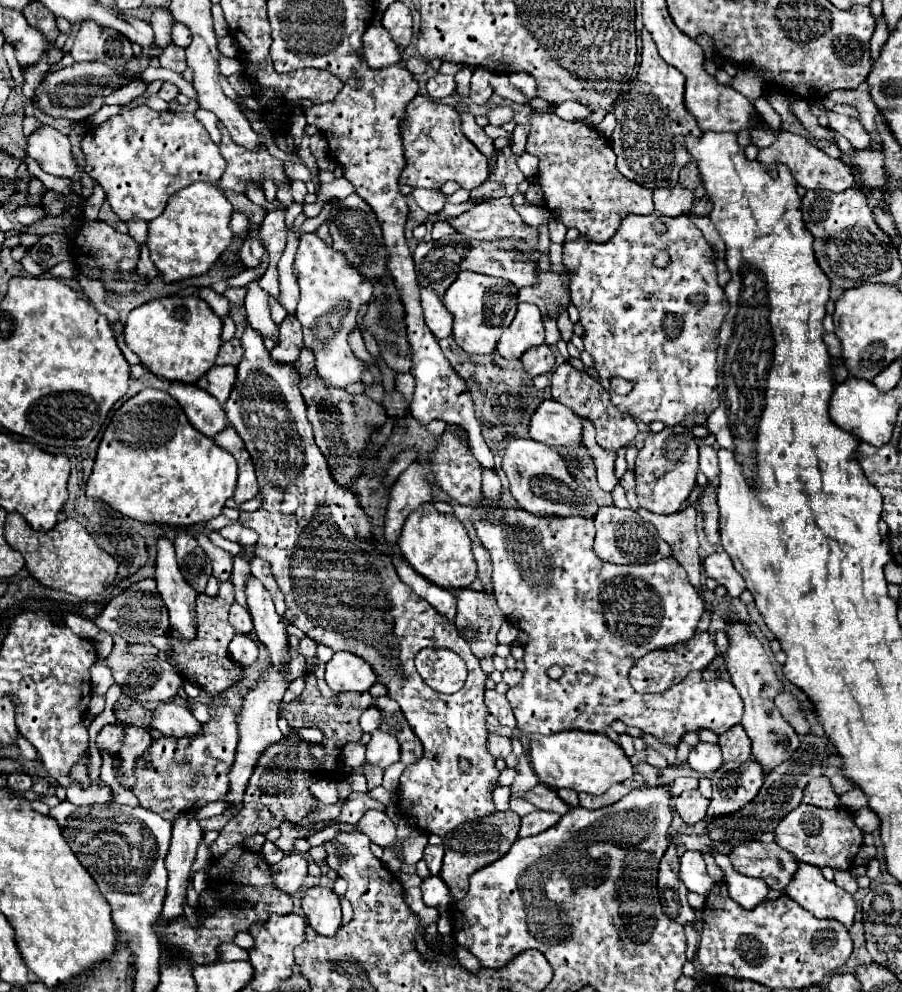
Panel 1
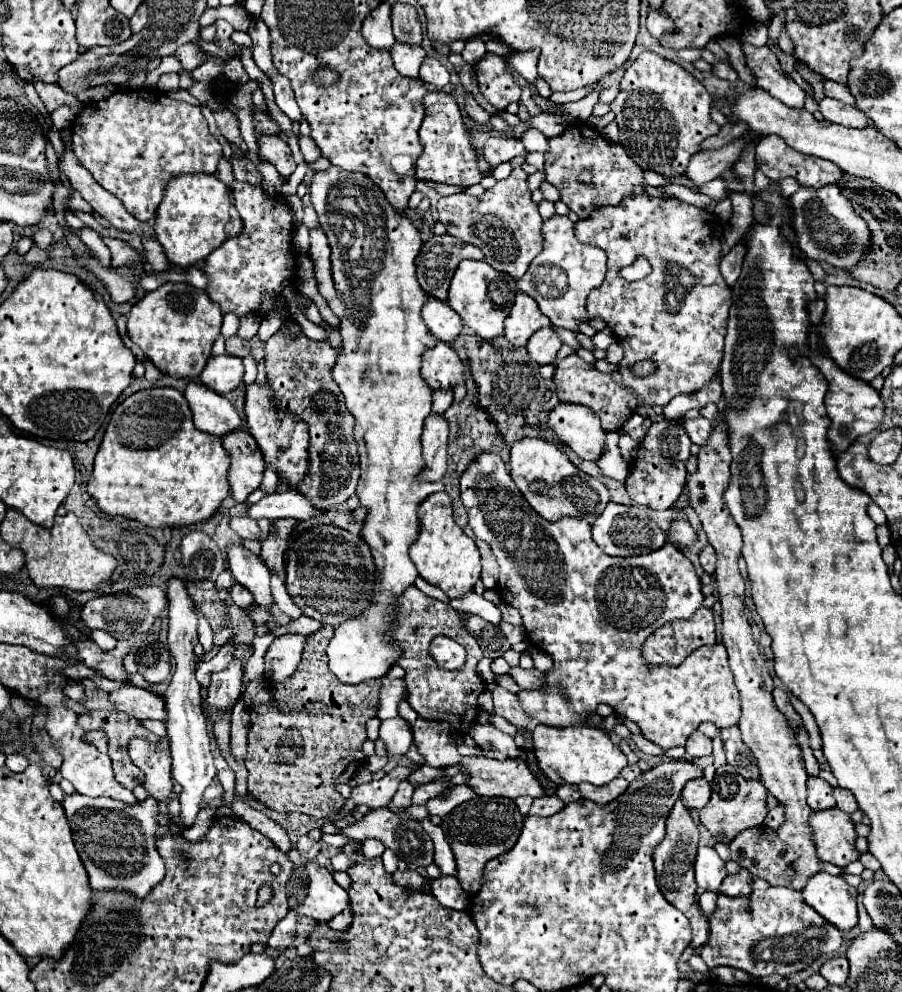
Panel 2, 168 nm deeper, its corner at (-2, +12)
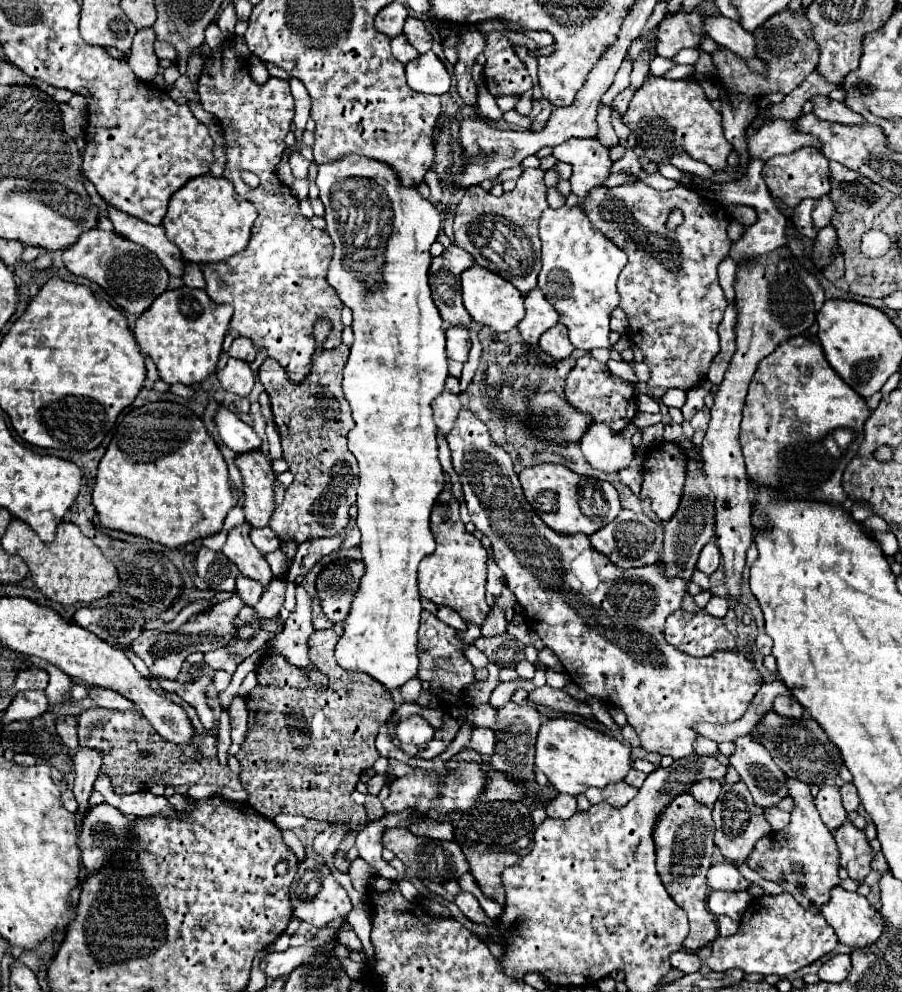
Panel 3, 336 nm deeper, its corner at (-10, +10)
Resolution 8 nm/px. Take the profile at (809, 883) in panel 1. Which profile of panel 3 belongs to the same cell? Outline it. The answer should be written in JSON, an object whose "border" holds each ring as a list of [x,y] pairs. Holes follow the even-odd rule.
{"border":[[[835,886],[831,890],[831,898],[829,902],[825,902],[825,906],[821,906],[821,914],[825,916],[825,920],[833,926],[839,942],[851,946],[851,948],[859,948],[859,946],[869,946],[873,944],[881,932],[883,932],[883,920],[877,914],[877,910],[869,908],[869,902],[865,896],[857,894],[857,892],[847,892],[841,886]]]}

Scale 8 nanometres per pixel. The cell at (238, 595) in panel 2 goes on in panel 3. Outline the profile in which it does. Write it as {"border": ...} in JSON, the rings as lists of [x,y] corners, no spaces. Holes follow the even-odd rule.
{"border":[[[239,576],[237,578],[237,592],[241,596],[241,600],[247,604],[247,606],[255,606],[259,600],[261,600],[261,594],[263,594],[263,586],[245,578],[245,576]]]}

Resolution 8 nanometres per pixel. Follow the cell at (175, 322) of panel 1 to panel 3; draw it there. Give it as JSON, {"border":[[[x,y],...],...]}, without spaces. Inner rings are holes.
{"border":[[[183,286],[179,290],[165,290],[161,298],[155,298],[153,306],[137,318],[133,332],[141,352],[153,358],[161,380],[167,384],[181,382],[191,386],[195,382],[203,382],[215,372],[231,316],[231,306],[215,304],[205,290]]]}

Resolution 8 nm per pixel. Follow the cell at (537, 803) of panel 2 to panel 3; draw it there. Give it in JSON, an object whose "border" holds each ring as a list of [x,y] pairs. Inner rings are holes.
{"border":[[[559,794],[555,800],[547,804],[547,816],[551,818],[571,818],[577,812],[577,802],[575,796],[569,794]]]}

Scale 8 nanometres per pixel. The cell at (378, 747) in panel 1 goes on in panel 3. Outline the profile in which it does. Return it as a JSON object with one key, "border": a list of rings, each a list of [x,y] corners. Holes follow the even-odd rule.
{"border":[[[411,716],[411,718],[401,720],[401,722],[397,724],[395,734],[397,734],[397,738],[399,738],[403,744],[407,742],[407,744],[419,746],[419,744],[425,744],[425,742],[433,740],[435,730],[433,730],[433,726],[431,726],[423,716]]]}

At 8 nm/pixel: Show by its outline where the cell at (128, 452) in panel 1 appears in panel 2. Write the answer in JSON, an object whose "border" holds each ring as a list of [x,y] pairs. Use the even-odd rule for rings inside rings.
{"border":[[[149,388],[131,394],[113,410],[95,456],[95,468],[87,482],[87,492],[107,516],[131,518],[149,528],[181,528],[205,522],[217,512],[229,494],[227,470],[229,454],[217,436],[209,436],[207,432],[195,428],[185,396],[175,388]]]}

